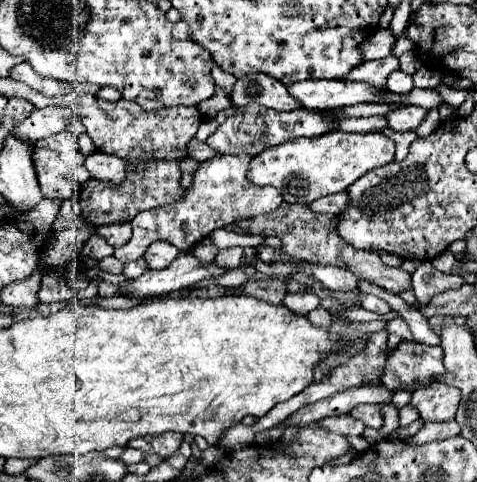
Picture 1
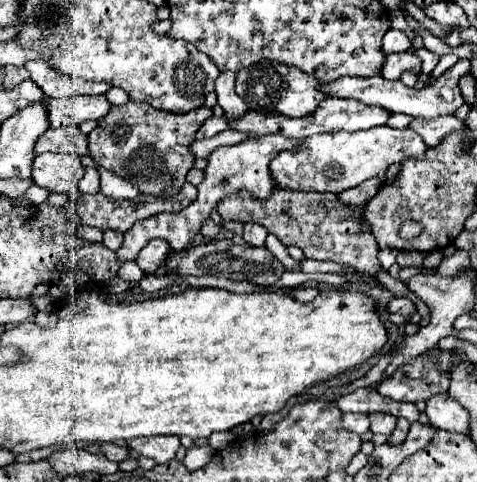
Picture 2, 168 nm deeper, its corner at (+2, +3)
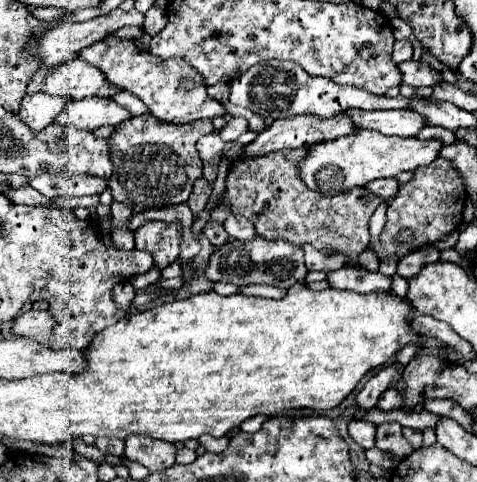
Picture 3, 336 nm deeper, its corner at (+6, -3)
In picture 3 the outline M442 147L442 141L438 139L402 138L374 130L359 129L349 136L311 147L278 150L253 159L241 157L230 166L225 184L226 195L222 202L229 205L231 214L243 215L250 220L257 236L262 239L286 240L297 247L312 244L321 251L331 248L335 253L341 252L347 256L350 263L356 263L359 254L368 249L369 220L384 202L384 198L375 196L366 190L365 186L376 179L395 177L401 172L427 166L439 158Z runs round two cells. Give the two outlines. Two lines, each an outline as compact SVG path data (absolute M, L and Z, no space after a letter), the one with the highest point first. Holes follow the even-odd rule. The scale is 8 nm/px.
M359 129L349 136L311 146L306 158L299 164L299 176L310 190L335 196L352 188L365 187L376 179L395 177L401 172L427 166L439 158L442 147L442 141L438 139L402 138Z
M310 147L283 149L270 152L253 159L236 159L230 166L226 178L226 189L223 203L229 205L230 213L245 216L260 236L265 240L286 240L287 243L301 247L303 244L312 244L318 250L331 248L335 253L341 252L349 258L350 263L356 263L359 254L368 249L370 242L369 220L374 211L384 202L381 196L375 196L365 187L356 187L343 194L326 196L310 190L299 176L299 164L306 158Z

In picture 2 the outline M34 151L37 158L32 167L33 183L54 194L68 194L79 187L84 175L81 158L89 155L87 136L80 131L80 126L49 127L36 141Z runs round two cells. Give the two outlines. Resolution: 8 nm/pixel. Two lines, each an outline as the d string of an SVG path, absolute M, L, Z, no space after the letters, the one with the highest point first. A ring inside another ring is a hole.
M62 126L62 128L48 128L36 141L34 151L37 155L45 152L61 152L73 154L79 158L89 155L87 136L80 131L80 126Z
M61 152L37 155L32 167L32 181L54 194L68 194L79 187L84 175L81 158Z

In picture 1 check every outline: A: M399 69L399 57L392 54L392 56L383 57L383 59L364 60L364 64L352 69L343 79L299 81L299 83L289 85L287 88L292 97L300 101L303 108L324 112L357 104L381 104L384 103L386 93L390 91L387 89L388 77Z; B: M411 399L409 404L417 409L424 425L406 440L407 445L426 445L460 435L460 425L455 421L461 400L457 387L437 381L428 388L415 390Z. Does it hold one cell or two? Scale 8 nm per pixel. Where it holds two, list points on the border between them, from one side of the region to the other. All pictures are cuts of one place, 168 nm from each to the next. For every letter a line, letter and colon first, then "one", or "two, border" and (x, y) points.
A: two, border (342, 79), (367, 81), (370, 84), (386, 86)
B: two, border (454, 420), (439, 421), (424, 422)

